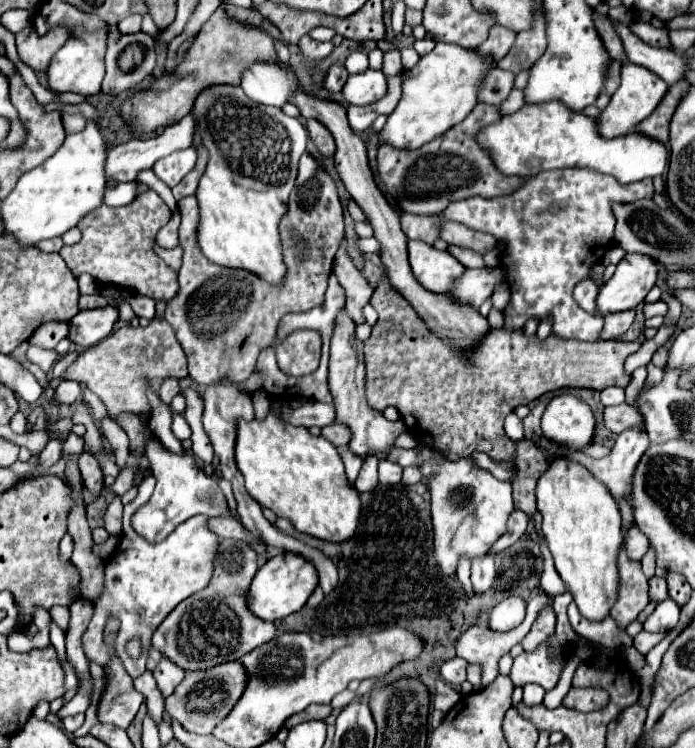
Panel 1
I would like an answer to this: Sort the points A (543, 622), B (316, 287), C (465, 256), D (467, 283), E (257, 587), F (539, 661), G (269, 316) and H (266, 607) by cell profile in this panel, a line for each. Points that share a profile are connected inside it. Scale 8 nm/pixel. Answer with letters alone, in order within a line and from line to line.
A
B G
C
D
E H
F

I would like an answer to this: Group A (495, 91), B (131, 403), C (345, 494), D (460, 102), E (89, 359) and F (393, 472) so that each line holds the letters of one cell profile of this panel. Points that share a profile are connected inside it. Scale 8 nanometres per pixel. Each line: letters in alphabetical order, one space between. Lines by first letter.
A
B E
C
D
F

